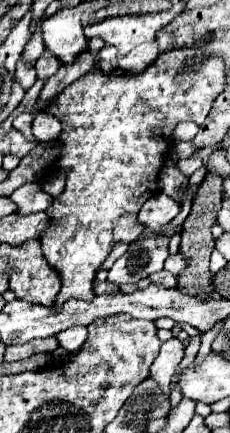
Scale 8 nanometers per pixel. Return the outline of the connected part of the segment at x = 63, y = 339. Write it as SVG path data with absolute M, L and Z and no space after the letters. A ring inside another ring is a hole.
M74 325L72 329L60 331L60 333L56 335L56 339L58 339L60 347L62 347L62 349L66 349L66 351L76 351L76 349L80 349L80 347L84 345L86 337L88 337L86 327L78 327L78 325Z

